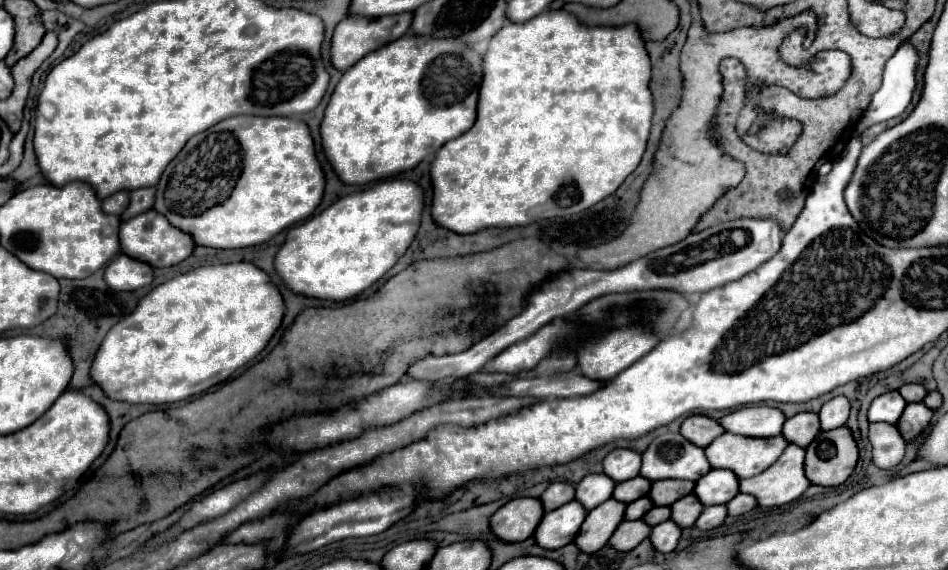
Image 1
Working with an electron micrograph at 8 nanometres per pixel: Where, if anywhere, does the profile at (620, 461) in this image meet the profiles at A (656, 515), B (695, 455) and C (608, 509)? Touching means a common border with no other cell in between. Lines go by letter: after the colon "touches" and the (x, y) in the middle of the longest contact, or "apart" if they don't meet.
A: apart
B: touches (640, 464)
C: apart

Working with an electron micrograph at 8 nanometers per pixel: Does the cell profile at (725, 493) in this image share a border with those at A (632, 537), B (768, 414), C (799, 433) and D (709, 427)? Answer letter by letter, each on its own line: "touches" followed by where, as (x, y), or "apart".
A: apart
B: apart
C: apart
D: apart

